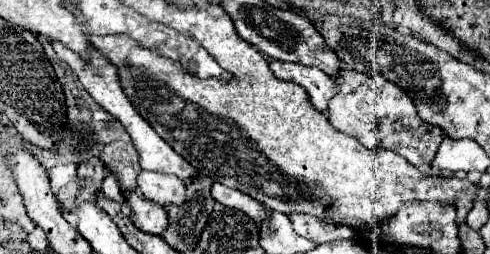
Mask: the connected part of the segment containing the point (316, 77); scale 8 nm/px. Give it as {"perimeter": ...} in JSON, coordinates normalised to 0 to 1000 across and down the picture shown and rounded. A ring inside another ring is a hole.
{"perimeter":[[[555,240],[551,272],[567,311],[596,319],[620,343],[624,366],[633,374],[633,406],[657,445],[665,437],[669,398],[686,374],[686,319],[645,264],[624,264],[624,256],[584,248],[584,240]]]}

